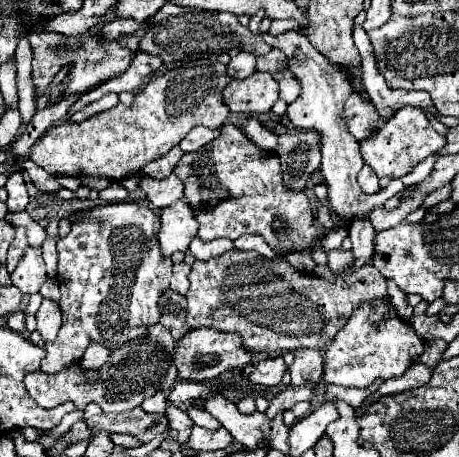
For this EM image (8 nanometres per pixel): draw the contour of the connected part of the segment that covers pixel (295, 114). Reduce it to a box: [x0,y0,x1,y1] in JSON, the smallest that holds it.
[262,32,408,220]

